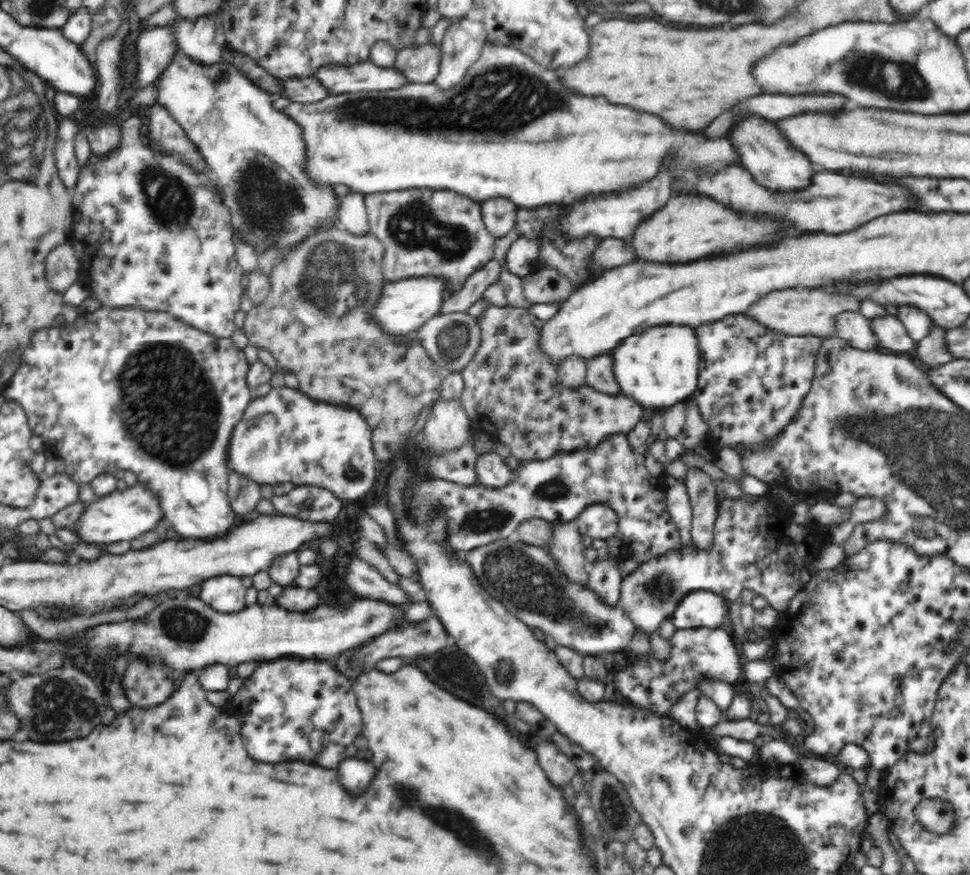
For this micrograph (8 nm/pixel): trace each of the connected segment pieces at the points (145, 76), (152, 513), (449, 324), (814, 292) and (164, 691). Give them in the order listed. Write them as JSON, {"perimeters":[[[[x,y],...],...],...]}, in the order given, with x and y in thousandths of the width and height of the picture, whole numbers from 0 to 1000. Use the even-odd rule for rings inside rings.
{"perimeters":[[[[171,30],[147,34],[138,50],[140,87],[136,101],[143,103],[160,94],[182,55],[179,53],[177,38]]],[[[141,551],[129,560],[120,559],[92,577],[81,597],[80,611],[91,621],[132,619],[146,610],[160,608],[170,592],[165,568],[149,552]]],[[[454,357],[440,366],[428,382],[446,413],[457,422],[476,423],[489,407],[496,392],[496,370],[493,362],[478,357]]],[[[821,328],[789,336],[767,357],[775,367],[787,374],[804,378],[814,384],[840,382],[849,386],[860,384],[858,361],[864,357],[886,354],[886,342],[874,334],[856,334],[852,330],[834,330]]],[[[133,759],[129,768],[129,785],[138,806],[155,807],[175,795],[181,774],[161,760]]]]}

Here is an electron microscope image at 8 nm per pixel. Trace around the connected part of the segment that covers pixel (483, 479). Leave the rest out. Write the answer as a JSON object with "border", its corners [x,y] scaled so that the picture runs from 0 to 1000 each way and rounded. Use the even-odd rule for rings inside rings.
{"border":[[[508,517],[492,520],[487,534],[489,534],[491,552],[507,558],[515,558],[528,544],[518,522]]]}

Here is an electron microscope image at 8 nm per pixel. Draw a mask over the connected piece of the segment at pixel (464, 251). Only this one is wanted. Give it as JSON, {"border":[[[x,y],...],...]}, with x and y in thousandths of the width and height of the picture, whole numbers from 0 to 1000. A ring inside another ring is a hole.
{"border":[[[406,218],[386,221],[374,225],[381,265],[398,280],[397,317],[408,321],[423,315],[448,313],[459,315],[467,327],[475,329],[477,322],[495,304],[509,294],[510,273],[503,266],[498,253],[497,234],[480,223],[468,218]]]}

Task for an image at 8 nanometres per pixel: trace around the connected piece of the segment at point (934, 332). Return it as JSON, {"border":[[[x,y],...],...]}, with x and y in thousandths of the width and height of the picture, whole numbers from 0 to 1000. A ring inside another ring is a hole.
{"border":[[[961,368],[955,384],[945,390],[946,409],[957,418],[967,418],[981,411],[981,401],[977,400],[977,391],[975,391],[975,379],[976,377],[971,377],[971,374]]]}

